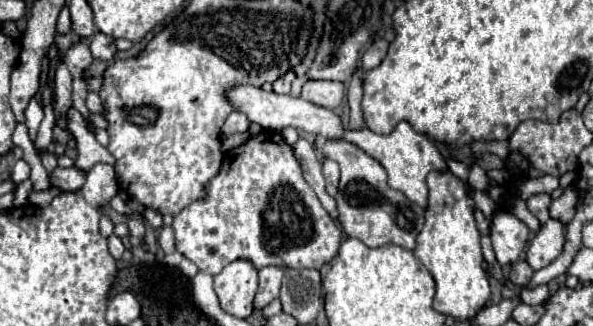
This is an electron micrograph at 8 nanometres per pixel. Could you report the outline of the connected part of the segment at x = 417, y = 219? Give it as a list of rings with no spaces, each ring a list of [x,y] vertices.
[[[335,139],[335,141],[327,141],[323,145],[323,155],[337,161],[341,167],[341,183],[339,183],[339,193],[337,193],[337,209],[339,209],[339,221],[343,225],[343,231],[349,237],[361,239],[367,247],[381,247],[381,245],[399,245],[405,249],[413,249],[415,247],[415,237],[417,233],[423,229],[423,211],[417,205],[411,205],[411,201],[401,193],[395,191],[387,185],[387,173],[381,167],[381,163],[377,163],[373,157],[369,157],[365,151],[361,151],[359,147],[355,147],[353,143]]]

